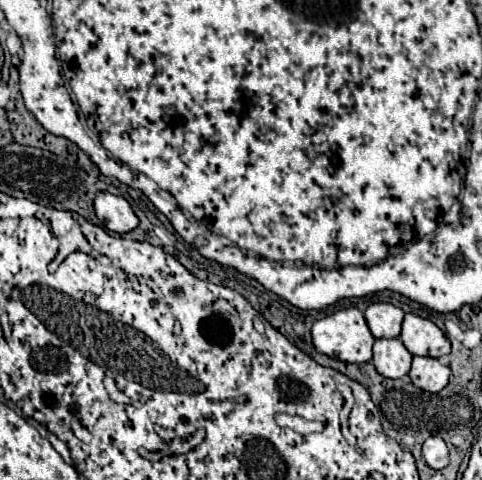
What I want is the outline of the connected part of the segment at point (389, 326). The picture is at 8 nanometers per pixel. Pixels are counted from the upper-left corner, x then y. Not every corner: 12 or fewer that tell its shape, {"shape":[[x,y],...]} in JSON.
{"shape":[[371,304],[365,312],[375,338],[401,334],[403,310]]}

